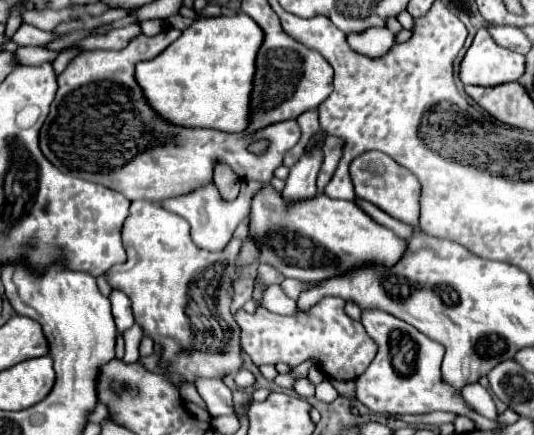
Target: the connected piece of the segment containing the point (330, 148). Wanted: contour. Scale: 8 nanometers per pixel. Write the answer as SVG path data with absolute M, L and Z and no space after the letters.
M326 136L324 142L324 162L318 174L318 188L326 188L326 184L330 182L340 160L340 152L342 152L342 142L340 138L334 136Z

